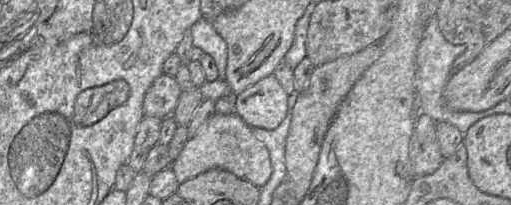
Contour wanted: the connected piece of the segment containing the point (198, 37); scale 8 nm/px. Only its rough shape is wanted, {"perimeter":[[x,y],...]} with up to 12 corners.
{"perimeter":[[200,18],[190,27],[193,45],[215,61],[224,80],[227,44],[212,23]]}

